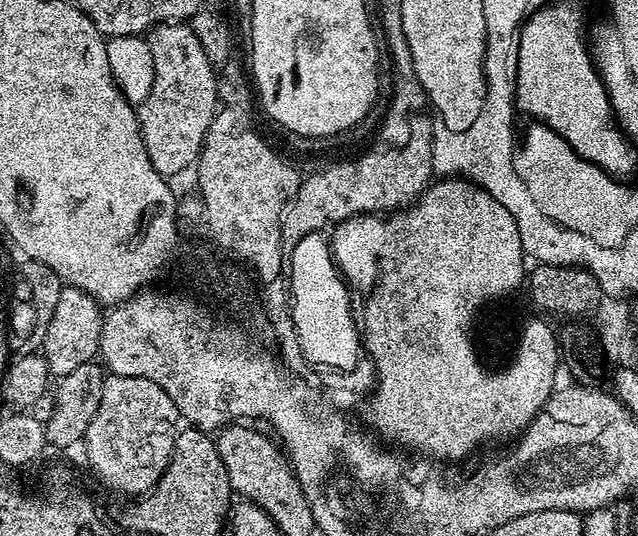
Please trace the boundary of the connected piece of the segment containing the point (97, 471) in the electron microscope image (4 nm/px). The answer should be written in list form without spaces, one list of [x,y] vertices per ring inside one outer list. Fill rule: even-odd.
[[[106,375],[97,413],[85,431],[85,460],[103,487],[129,496],[125,498],[140,498],[154,488],[169,465],[179,431],[178,420],[175,402],[151,378]]]

